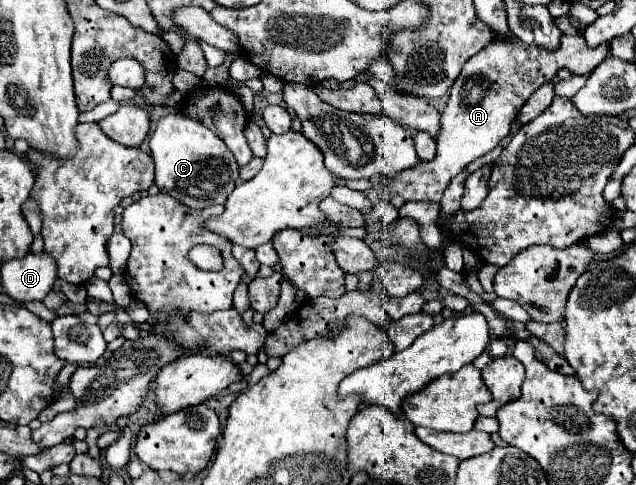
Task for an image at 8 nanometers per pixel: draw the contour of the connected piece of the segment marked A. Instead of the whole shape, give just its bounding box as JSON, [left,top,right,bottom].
[391,36,607,202]

